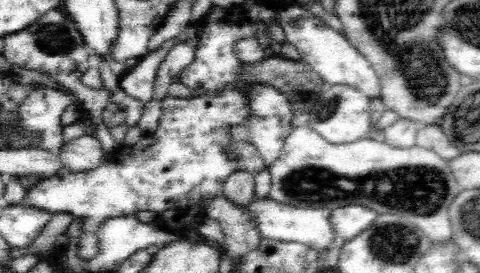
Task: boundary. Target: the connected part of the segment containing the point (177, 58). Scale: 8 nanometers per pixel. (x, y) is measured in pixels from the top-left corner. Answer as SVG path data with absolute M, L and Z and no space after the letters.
M178 41L160 63L154 77L152 105L154 101L162 101L168 95L168 87L173 83L173 77L178 76L194 61L194 48L185 41Z

